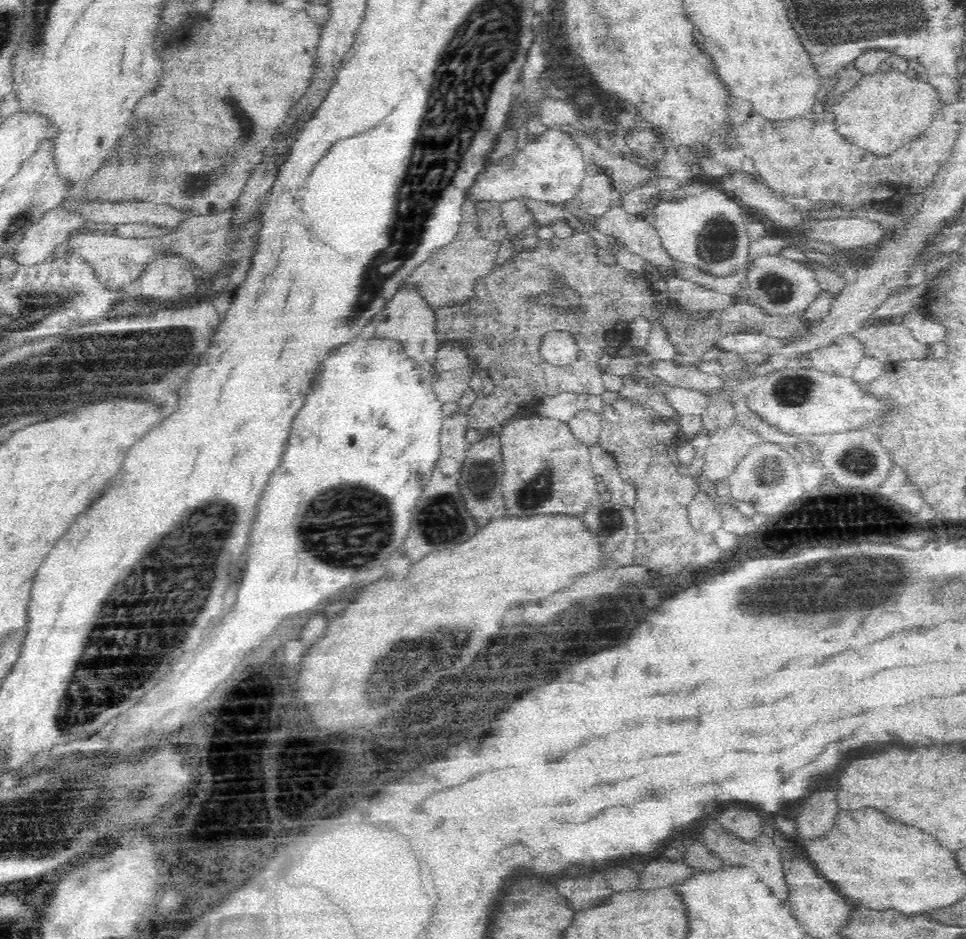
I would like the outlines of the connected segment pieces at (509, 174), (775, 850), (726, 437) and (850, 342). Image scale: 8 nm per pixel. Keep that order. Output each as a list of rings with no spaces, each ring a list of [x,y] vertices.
[[[550,127],[534,138],[530,137],[522,150],[515,150],[510,156],[502,158],[498,164],[485,166],[482,170],[484,176],[475,180],[468,192],[468,198],[474,202],[499,203],[528,198],[542,201],[553,208],[577,195],[587,171],[585,159],[570,133]]]
[[[702,828],[704,834],[704,844],[718,856],[722,862],[735,865],[748,865],[754,867],[758,873],[759,880],[765,882],[772,893],[780,899],[786,900],[787,888],[784,882],[783,866],[780,858],[780,849],[772,838],[766,834],[757,834],[753,839],[746,841],[728,831],[722,831],[718,834],[718,830],[712,828]]]
[[[740,424],[732,426],[730,430],[720,430],[712,434],[712,444],[704,454],[704,468],[700,474],[714,484],[726,480],[736,464],[740,464],[740,460],[746,456],[750,446],[760,442],[764,442],[760,434]]]
[[[845,334],[841,339],[840,344],[834,343],[834,346],[812,352],[812,364],[828,374],[852,370],[865,357],[864,343],[854,334]]]

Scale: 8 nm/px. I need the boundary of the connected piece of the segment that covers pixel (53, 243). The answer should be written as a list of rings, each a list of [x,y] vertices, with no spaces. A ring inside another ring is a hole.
[[[56,206],[42,216],[16,246],[16,262],[36,264],[46,260],[58,244],[64,244],[73,231],[82,230],[84,215],[66,206]]]

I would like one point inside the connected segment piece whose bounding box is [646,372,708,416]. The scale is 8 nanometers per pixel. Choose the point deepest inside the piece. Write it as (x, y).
(685, 401)

